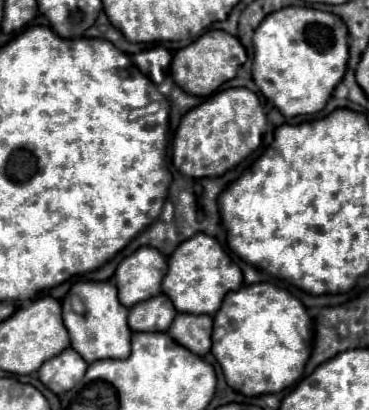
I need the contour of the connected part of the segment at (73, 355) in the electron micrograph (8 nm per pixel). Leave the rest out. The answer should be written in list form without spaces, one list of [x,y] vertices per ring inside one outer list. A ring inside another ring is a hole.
[[[66,348],[60,356],[54,356],[40,366],[38,378],[54,394],[64,394],[82,380],[86,368],[88,364],[84,362],[84,358],[76,350]]]

